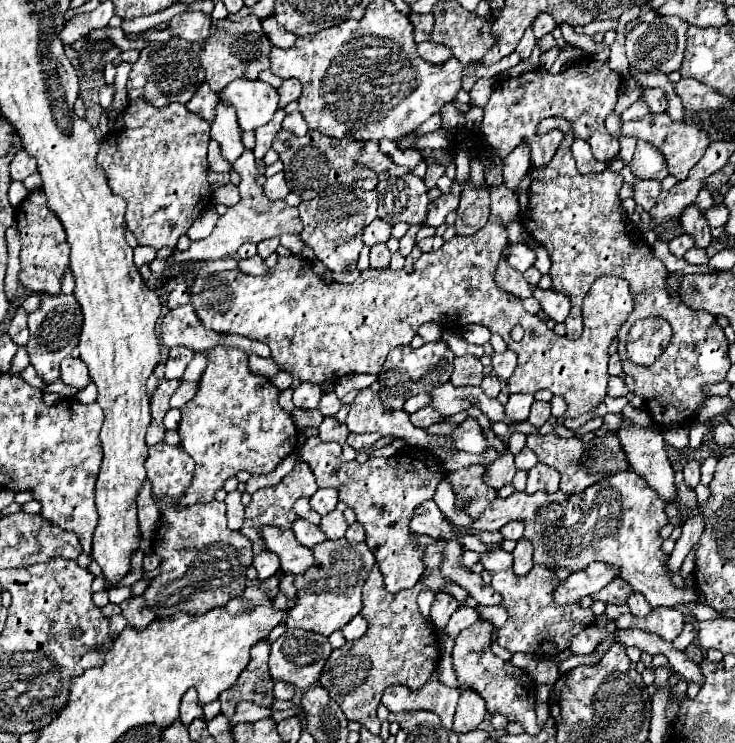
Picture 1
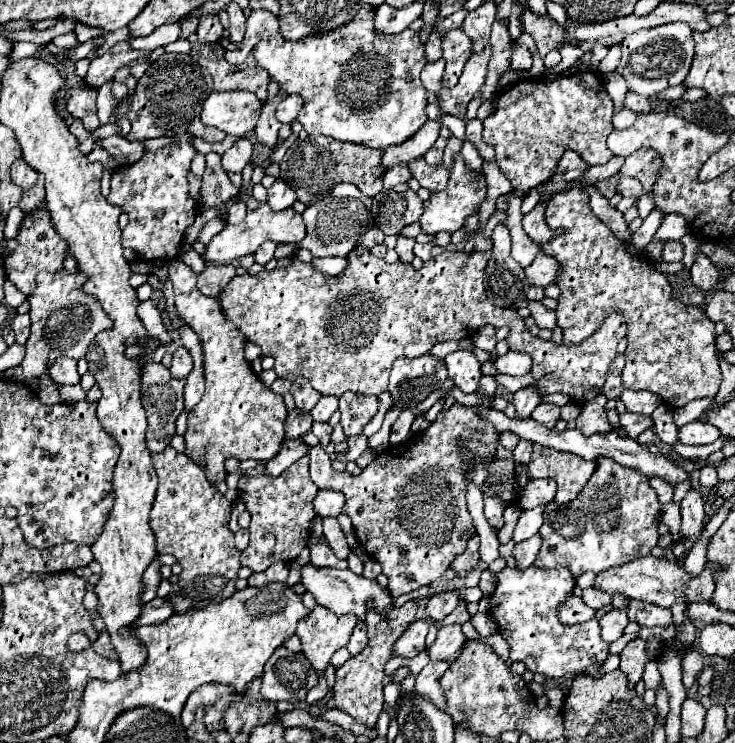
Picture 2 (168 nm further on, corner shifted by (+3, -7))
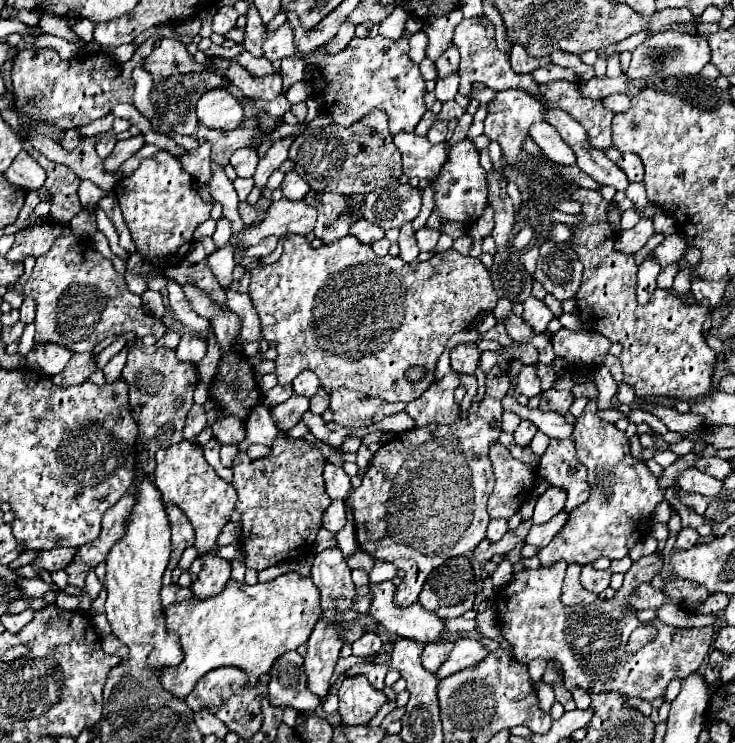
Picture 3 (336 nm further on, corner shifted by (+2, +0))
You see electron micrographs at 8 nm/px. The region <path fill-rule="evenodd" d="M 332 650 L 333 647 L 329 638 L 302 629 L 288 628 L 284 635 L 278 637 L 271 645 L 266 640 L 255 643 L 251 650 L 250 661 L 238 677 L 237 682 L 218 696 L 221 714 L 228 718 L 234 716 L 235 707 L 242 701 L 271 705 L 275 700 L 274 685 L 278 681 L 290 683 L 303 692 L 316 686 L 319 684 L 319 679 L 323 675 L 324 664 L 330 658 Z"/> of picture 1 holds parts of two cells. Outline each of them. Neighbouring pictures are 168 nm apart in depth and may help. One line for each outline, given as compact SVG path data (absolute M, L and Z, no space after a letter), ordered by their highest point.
M290 628L284 635L278 637L270 647L269 673L272 682L290 683L303 692L319 684L324 664L330 658L333 650L329 638L312 631Z
M266 640L255 643L250 661L237 682L218 696L222 715L228 718L234 716L235 707L242 701L263 705L273 703L275 682L272 682L269 673L270 651L271 647Z

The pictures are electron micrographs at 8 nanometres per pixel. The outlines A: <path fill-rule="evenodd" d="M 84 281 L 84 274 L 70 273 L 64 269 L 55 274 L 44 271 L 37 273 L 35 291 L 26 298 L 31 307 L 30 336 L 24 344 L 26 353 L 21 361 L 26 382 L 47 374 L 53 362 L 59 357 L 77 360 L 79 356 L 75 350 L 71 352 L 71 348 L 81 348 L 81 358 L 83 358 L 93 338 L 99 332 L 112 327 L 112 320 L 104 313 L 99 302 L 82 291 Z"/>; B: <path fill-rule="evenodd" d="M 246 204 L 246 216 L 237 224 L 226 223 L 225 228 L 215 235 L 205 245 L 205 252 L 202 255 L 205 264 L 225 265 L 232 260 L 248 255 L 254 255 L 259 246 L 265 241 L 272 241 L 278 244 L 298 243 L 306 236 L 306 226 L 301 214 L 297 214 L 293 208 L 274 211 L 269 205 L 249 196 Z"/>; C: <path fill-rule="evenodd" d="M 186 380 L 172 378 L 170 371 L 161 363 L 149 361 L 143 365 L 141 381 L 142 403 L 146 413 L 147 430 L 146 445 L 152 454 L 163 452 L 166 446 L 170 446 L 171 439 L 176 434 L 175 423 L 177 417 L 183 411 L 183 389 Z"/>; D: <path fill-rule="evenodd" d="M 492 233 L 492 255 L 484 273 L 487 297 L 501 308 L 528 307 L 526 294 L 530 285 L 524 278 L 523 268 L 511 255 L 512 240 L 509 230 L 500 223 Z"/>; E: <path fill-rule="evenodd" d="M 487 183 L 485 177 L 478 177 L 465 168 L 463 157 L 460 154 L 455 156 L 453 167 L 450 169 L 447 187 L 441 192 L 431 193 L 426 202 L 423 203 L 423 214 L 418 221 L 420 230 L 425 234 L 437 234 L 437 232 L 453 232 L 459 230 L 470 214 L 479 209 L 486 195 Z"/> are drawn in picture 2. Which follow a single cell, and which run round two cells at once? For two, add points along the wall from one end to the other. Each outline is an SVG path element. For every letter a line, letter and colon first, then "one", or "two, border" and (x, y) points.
A: one
B: one
C: one
D: one
E: one

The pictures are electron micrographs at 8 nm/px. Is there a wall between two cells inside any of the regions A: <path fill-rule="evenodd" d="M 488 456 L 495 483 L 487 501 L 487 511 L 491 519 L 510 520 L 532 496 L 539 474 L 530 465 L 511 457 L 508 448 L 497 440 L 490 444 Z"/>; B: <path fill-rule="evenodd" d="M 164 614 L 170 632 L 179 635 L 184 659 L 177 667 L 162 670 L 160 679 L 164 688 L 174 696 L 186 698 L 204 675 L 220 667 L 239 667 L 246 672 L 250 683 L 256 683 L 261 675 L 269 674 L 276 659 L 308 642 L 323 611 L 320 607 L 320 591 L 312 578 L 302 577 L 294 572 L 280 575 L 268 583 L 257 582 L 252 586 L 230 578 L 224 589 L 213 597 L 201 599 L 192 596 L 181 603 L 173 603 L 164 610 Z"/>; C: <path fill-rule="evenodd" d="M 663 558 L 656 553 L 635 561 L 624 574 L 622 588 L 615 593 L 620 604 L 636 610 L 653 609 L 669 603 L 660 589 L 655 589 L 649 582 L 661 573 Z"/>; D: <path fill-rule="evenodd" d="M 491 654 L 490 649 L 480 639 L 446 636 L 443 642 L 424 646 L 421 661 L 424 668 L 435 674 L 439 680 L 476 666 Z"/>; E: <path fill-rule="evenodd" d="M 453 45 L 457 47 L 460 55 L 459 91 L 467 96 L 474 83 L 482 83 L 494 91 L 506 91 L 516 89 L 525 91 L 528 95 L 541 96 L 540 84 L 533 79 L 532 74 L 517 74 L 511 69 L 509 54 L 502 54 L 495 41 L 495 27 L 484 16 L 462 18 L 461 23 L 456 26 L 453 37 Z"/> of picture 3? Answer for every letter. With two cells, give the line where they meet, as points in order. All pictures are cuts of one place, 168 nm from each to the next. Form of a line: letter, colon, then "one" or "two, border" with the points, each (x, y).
A: one
B: one
C: two, border (648, 582), (642, 582), (628, 596), (627, 602), (631, 606)
D: two, border (455, 639), (447, 658), (434, 673)
E: one

